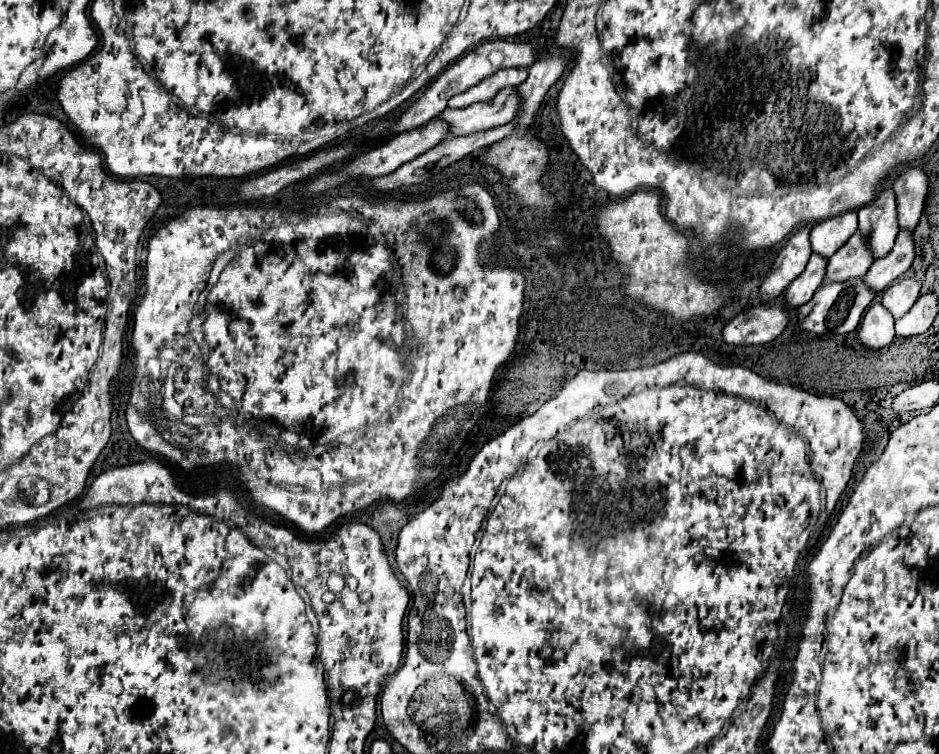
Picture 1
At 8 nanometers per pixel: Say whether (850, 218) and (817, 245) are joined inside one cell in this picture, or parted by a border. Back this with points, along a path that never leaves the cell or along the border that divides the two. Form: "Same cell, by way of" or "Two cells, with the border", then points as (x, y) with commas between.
Same cell, by way of (833, 235)

